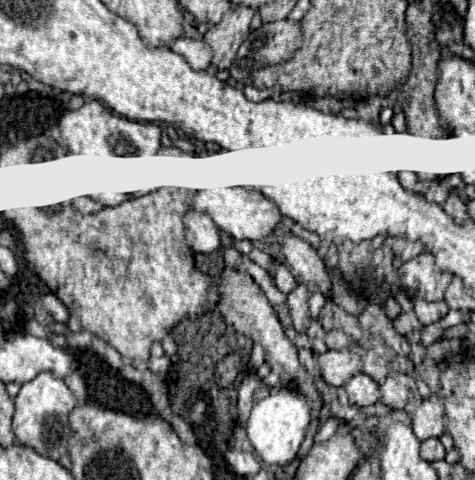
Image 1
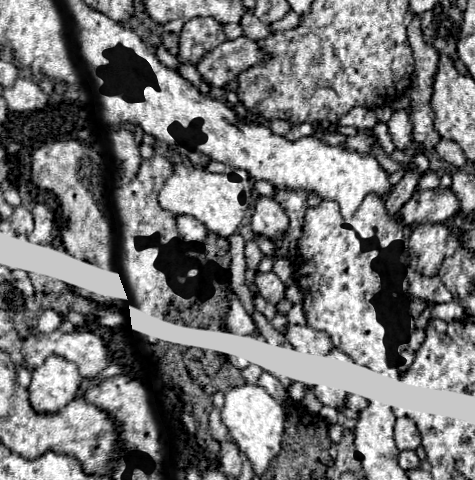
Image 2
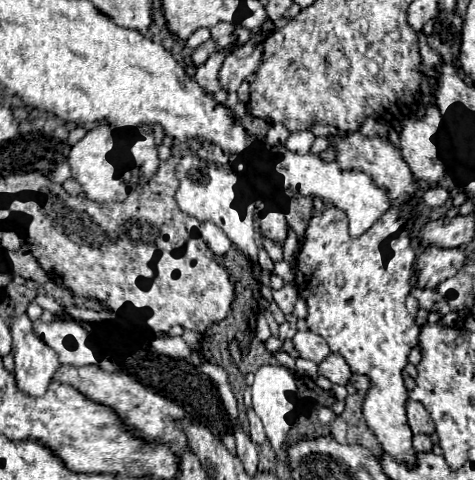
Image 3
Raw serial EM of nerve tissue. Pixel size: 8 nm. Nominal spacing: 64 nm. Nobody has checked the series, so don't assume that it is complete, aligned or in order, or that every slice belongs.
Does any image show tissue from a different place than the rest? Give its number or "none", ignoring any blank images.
none

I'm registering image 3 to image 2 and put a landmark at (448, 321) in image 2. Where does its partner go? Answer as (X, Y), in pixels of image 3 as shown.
(448, 333)

